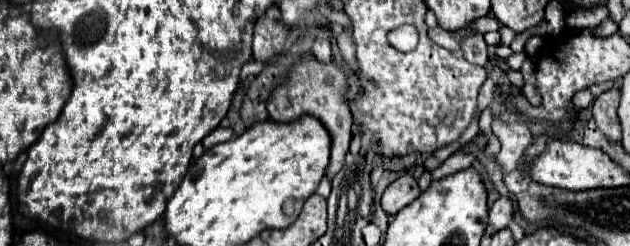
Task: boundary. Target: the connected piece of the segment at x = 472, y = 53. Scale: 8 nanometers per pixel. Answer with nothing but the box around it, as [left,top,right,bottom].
[463,34,489,66]

